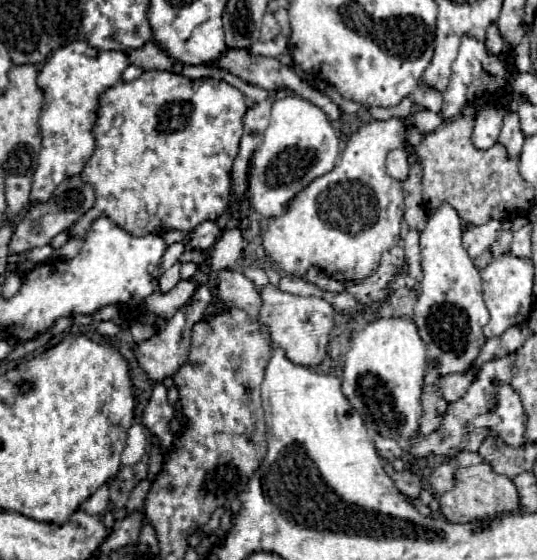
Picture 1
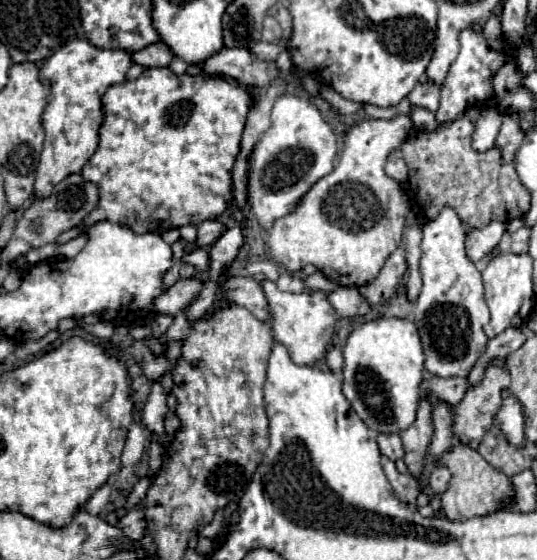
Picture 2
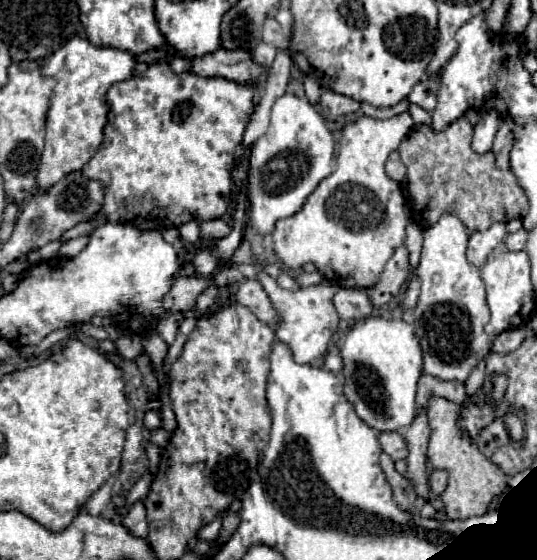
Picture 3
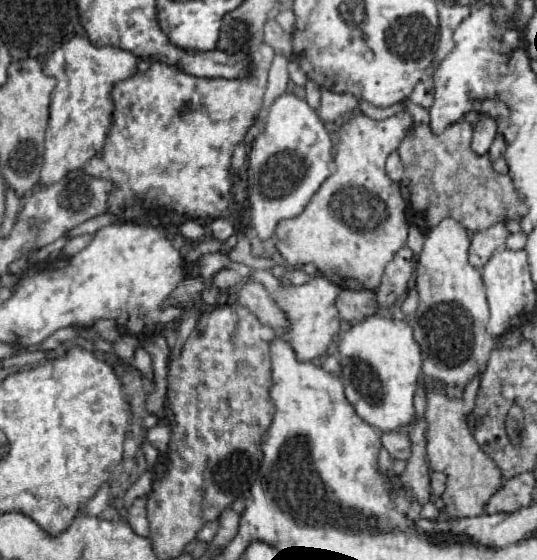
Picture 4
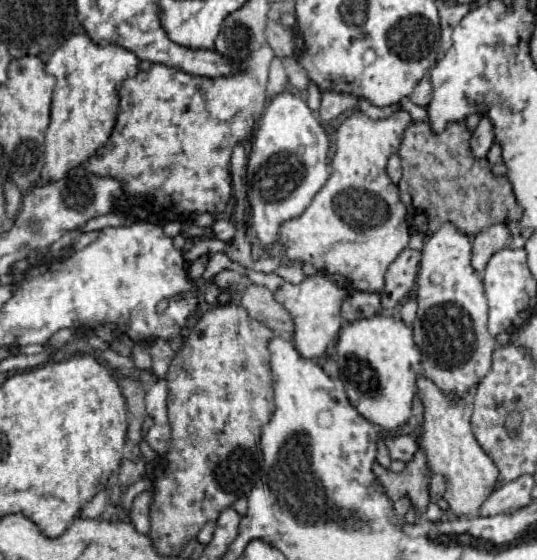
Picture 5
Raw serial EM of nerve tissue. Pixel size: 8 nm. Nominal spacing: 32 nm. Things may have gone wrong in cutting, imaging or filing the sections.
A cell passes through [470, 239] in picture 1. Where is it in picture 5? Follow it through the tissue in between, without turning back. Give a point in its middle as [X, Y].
[486, 245]

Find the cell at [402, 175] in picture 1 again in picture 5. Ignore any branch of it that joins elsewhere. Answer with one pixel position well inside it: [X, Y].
[395, 171]

